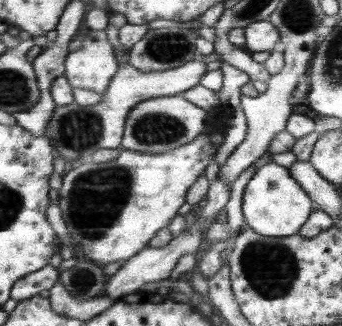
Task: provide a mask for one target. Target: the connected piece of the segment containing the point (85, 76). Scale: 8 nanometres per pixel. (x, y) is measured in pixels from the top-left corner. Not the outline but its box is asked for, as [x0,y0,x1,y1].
[64,29,117,95]

